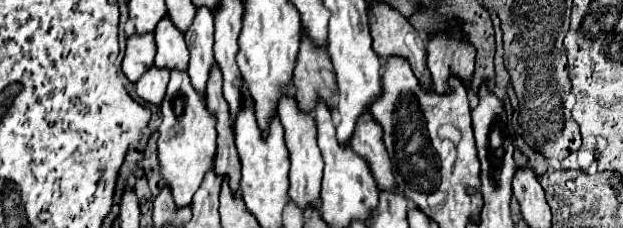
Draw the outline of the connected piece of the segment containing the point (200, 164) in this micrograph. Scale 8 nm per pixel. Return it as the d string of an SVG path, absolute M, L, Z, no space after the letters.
M173 71L167 87L165 101L161 105L163 121L159 125L157 139L157 157L161 169L161 181L171 189L173 201L177 207L187 207L201 187L205 175L213 167L215 159L215 117L209 113L203 97L191 87L189 75L185 71Z

